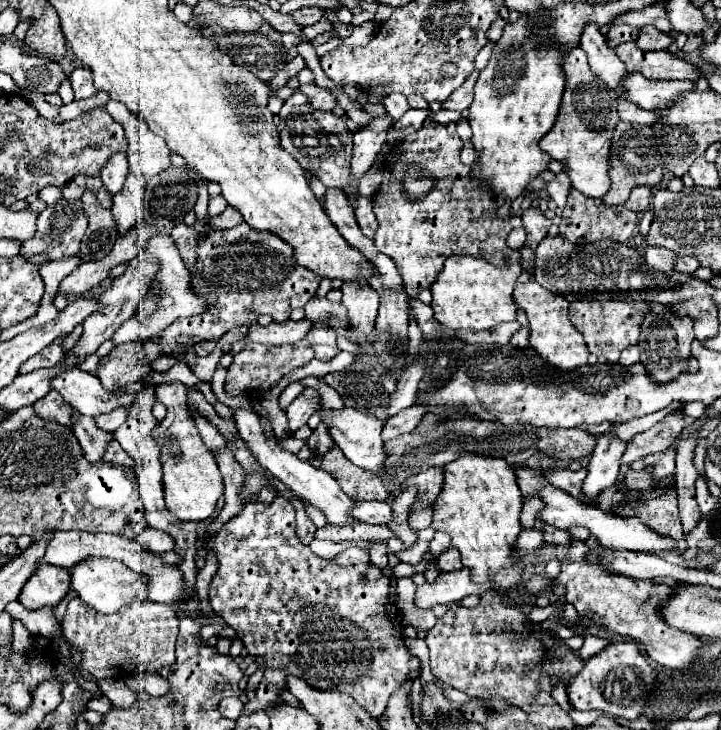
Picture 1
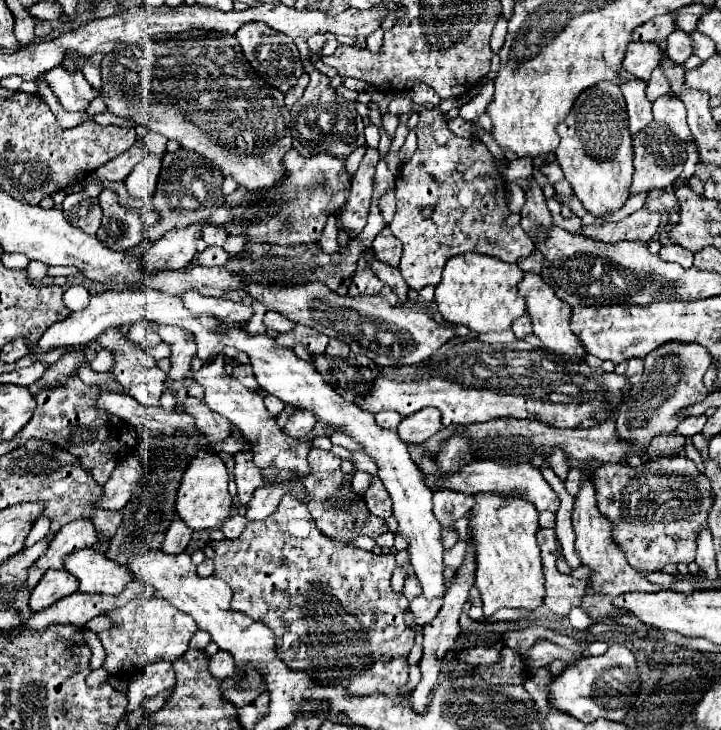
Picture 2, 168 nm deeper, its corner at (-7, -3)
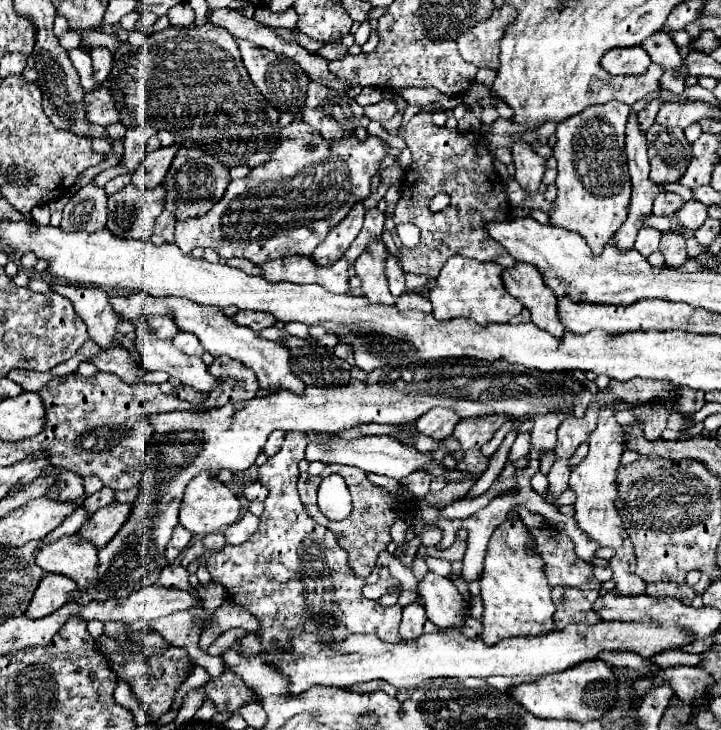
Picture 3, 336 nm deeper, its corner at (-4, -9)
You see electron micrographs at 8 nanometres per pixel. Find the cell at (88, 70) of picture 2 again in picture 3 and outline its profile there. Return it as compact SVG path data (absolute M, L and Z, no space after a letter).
M91 48L91 58L93 58L93 70L95 70L95 80L97 82L103 82L109 72L111 72L111 62L113 62L113 56L107 48Z

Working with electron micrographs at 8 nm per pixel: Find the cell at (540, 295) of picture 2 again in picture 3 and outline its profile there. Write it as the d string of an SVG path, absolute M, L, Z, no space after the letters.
M515 262L513 268L503 268L501 278L507 292L531 312L533 324L561 338L565 328L557 316L557 296L543 282L537 266L529 262Z

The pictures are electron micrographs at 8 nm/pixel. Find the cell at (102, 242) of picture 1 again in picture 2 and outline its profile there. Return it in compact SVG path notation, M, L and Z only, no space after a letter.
M102 190L98 196L102 208L102 224L98 228L98 238L110 250L122 252L136 246L144 238L146 224L136 210L126 210L118 204L118 198L112 190Z

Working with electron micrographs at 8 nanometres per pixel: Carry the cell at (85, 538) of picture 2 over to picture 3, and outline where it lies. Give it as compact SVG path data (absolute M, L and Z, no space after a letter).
M111 502L109 506L97 510L93 518L81 526L79 536L91 540L97 548L103 548L115 536L117 528L121 528L121 524L129 518L129 508L133 508L133 504Z

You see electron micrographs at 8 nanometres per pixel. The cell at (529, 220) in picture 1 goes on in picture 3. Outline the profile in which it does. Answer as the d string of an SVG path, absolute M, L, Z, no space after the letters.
M517 140L509 146L511 156L513 156L513 164L517 168L515 172L515 180L529 192L535 192L541 184L543 172L545 172L545 158L541 158L533 146L525 140Z

